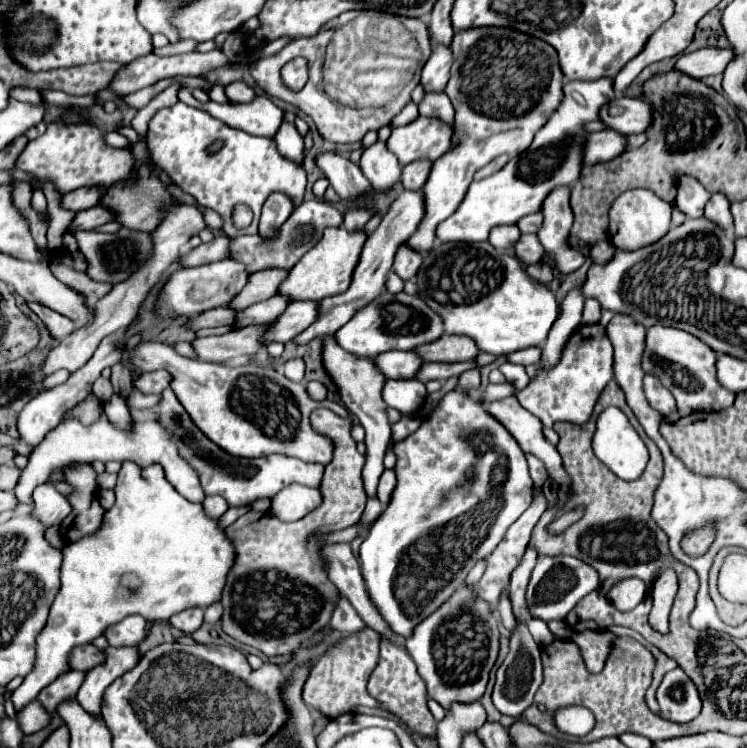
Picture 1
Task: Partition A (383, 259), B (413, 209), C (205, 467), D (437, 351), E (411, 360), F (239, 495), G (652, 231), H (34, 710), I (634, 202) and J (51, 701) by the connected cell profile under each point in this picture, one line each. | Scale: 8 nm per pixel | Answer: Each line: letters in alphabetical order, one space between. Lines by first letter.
A B
C F
D
E
G I
H
J

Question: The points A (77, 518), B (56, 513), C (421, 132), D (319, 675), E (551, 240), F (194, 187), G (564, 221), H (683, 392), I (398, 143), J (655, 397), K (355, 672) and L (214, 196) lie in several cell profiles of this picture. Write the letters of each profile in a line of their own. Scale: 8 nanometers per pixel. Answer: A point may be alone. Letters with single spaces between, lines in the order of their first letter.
A
B
C I
D K
E G
F L
H
J

